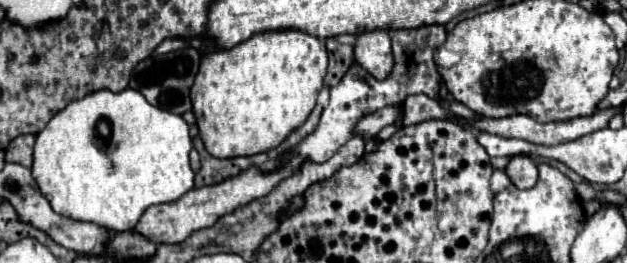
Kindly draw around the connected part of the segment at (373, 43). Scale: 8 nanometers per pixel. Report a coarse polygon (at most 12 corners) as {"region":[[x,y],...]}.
{"region":[[388,31],[360,33],[354,57],[372,77],[394,67]]}

